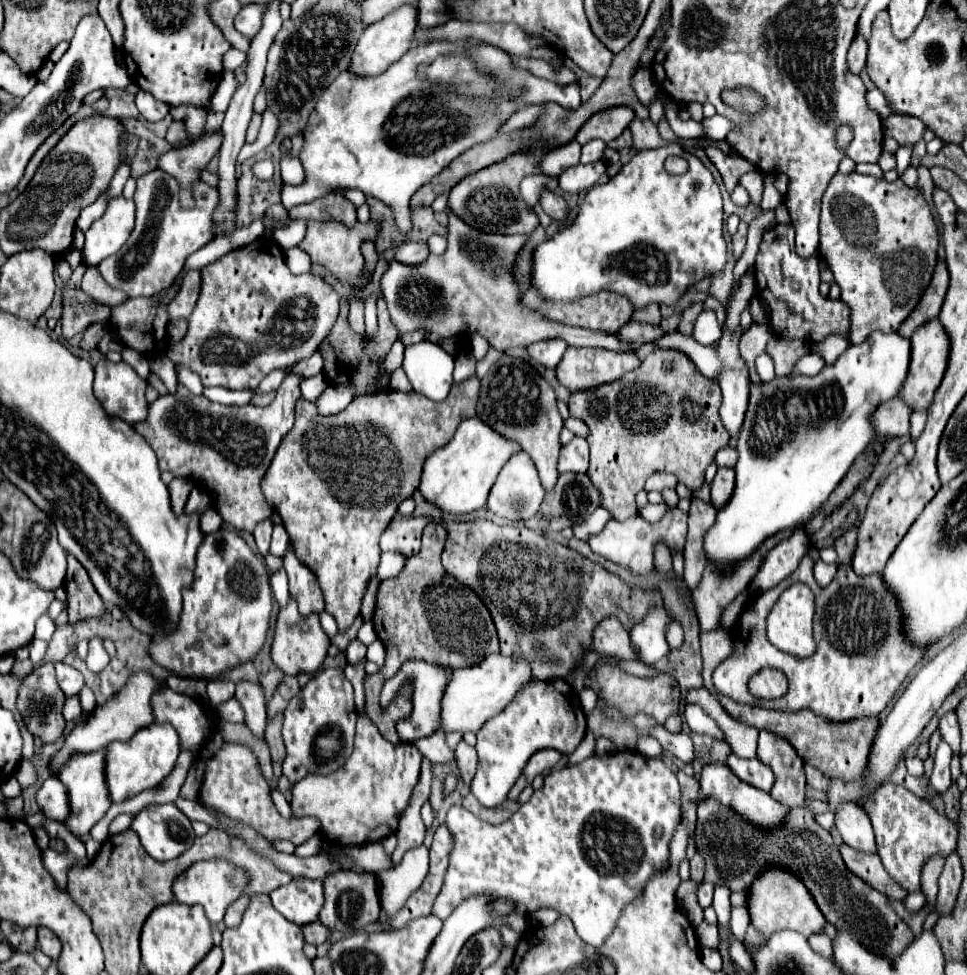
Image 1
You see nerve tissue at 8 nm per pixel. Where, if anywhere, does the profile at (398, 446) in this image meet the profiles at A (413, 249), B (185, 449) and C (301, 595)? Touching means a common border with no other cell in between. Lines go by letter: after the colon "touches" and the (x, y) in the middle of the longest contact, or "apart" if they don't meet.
A: apart
B: touches (274, 456)
C: touches (314, 575)

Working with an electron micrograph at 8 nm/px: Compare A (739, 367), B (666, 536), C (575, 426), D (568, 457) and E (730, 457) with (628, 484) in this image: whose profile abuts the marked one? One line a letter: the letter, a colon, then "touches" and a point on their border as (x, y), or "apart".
A: touches (703, 376)
B: touches (625, 519)
C: touches (583, 422)
D: touches (588, 454)
E: touches (717, 451)

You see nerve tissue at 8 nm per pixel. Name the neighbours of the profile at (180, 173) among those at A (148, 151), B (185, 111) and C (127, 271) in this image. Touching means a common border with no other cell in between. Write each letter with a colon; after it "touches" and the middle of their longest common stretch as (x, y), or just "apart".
A: touches (160, 154)
B: touches (198, 137)
C: touches (180, 187)

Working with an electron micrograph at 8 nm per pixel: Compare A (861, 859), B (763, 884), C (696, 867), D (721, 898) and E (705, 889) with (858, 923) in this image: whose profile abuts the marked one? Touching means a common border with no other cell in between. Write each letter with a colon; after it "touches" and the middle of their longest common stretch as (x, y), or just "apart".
A: touches (861, 878)
B: touches (798, 879)
C: touches (704, 863)
D: touches (725, 886)
E: touches (709, 882)

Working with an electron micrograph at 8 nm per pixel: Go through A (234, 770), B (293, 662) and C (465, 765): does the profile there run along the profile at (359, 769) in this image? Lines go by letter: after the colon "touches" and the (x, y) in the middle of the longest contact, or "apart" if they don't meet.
A: touches (312, 817)
B: apart
C: apart

